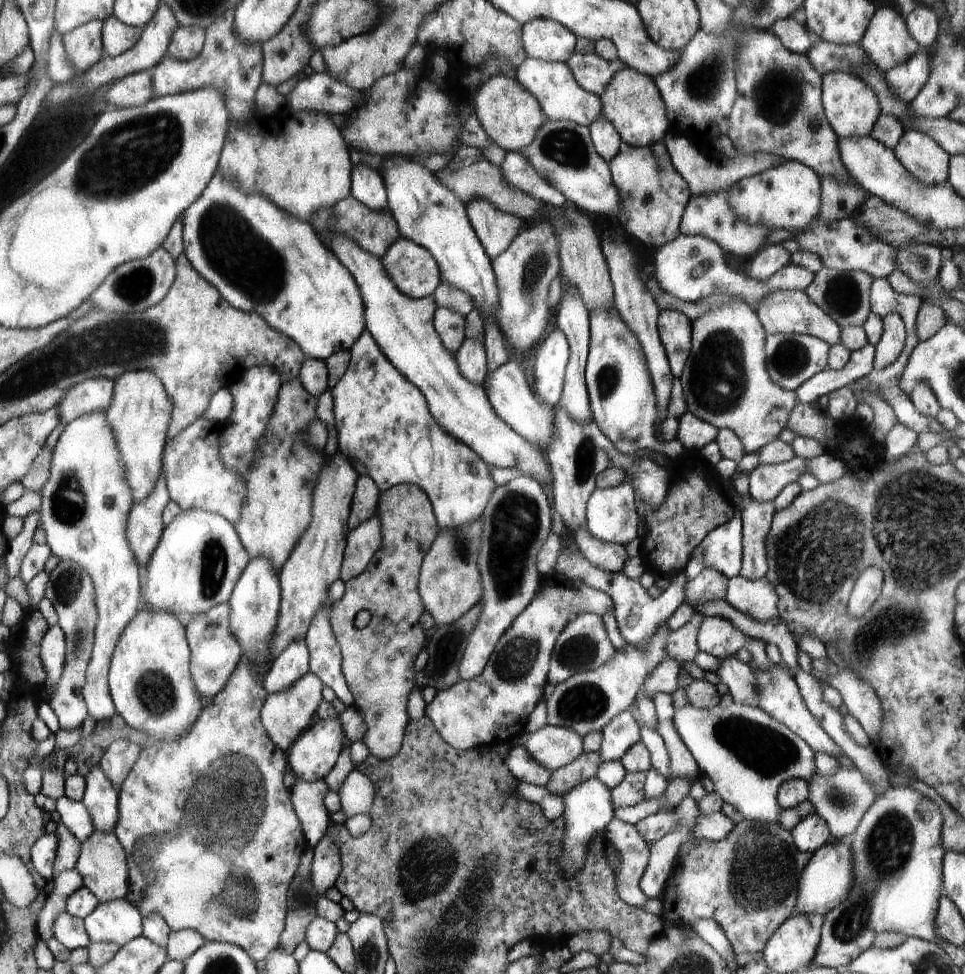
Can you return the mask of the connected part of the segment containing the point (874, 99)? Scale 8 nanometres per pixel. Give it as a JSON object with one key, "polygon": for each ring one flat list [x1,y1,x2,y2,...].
{"polygon":[[840,71,823,74,823,106,832,128,839,138,869,135,880,114,880,98,862,78]]}

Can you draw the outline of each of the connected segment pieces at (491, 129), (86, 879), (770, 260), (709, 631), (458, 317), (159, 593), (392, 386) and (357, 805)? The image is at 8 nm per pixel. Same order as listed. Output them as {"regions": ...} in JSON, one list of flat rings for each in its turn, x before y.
{"regions":[[[498,75,483,82,475,96,474,114,489,137,506,151,524,151,545,124,543,106,515,78]],[[96,831,81,844,81,851,75,866,75,871,80,874,83,886,86,887,100,903,114,899,125,898,129,887,126,853,115,831]],[[769,243,755,254,750,264,749,276,757,281,767,281,791,262,791,254,780,243]],[[705,617,699,626,699,650,719,659,732,657,740,648,748,648,754,655,754,664,762,672,772,668,772,661,766,656,765,644,737,630,732,623,721,617]],[[440,307,436,310,434,325,444,346,455,354,466,339,464,335,465,316,452,309]],[[190,509,180,511,170,524,165,526,162,540,156,545,155,552,146,565,146,583,143,585,142,599,146,609,155,613,168,613,183,618,204,614,216,605,228,602,239,578,250,564,248,550,241,542,235,526,220,515]],[[370,331,364,332,349,351,351,360,347,372,340,378,339,384,331,389,341,454,359,475,372,477,381,492,399,483,419,486,431,499,440,529,459,527,482,518,497,488,488,464,475,450,436,422,423,392,389,361]],[[356,768,344,779,337,793,346,820,354,815,368,815,376,798,372,781]]]}

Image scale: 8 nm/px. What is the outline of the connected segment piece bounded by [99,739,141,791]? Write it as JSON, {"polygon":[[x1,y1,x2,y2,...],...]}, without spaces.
{"polygon":[[127,740,112,741,104,751,99,765,118,791,122,782,138,760,141,747]]}

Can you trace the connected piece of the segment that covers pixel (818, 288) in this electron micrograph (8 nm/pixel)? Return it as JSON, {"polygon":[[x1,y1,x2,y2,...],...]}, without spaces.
{"polygon":[[822,267,814,277,812,284,806,288,808,298,816,303,843,328,845,326,861,327,871,311,869,301,873,276,864,271,837,271]]}

